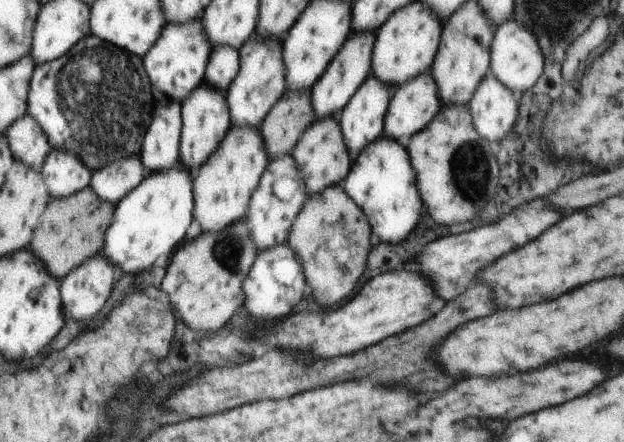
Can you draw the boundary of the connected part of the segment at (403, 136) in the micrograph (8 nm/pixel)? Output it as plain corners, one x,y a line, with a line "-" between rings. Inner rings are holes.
430,71
421,72
421,75
403,82
395,90
392,102
389,103
388,114
385,115
385,138
404,143
427,127
433,116
436,116
440,110
440,106
441,100
437,93
436,81
433,80
-
401,86
405,86
405,88
401,88

